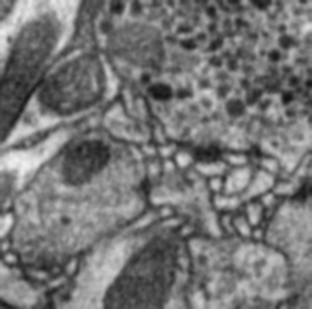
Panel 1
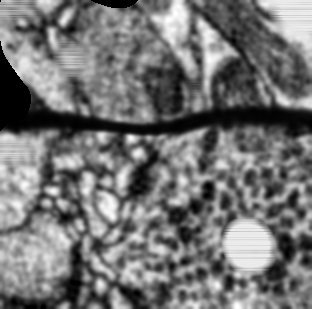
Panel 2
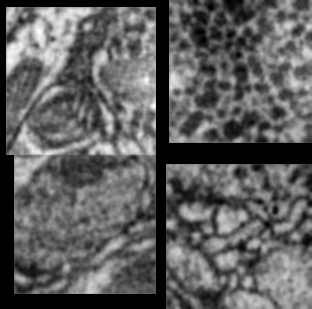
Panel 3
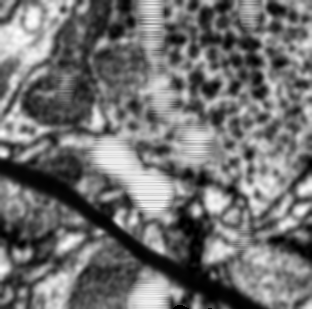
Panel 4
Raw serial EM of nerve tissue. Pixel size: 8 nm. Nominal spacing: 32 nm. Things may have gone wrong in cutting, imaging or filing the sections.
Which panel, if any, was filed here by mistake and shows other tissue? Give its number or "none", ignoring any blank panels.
none

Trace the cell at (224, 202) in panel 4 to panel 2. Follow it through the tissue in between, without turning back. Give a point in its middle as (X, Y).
(109, 206)

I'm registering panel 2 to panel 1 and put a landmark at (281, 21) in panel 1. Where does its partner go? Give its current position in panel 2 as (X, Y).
(249, 285)

